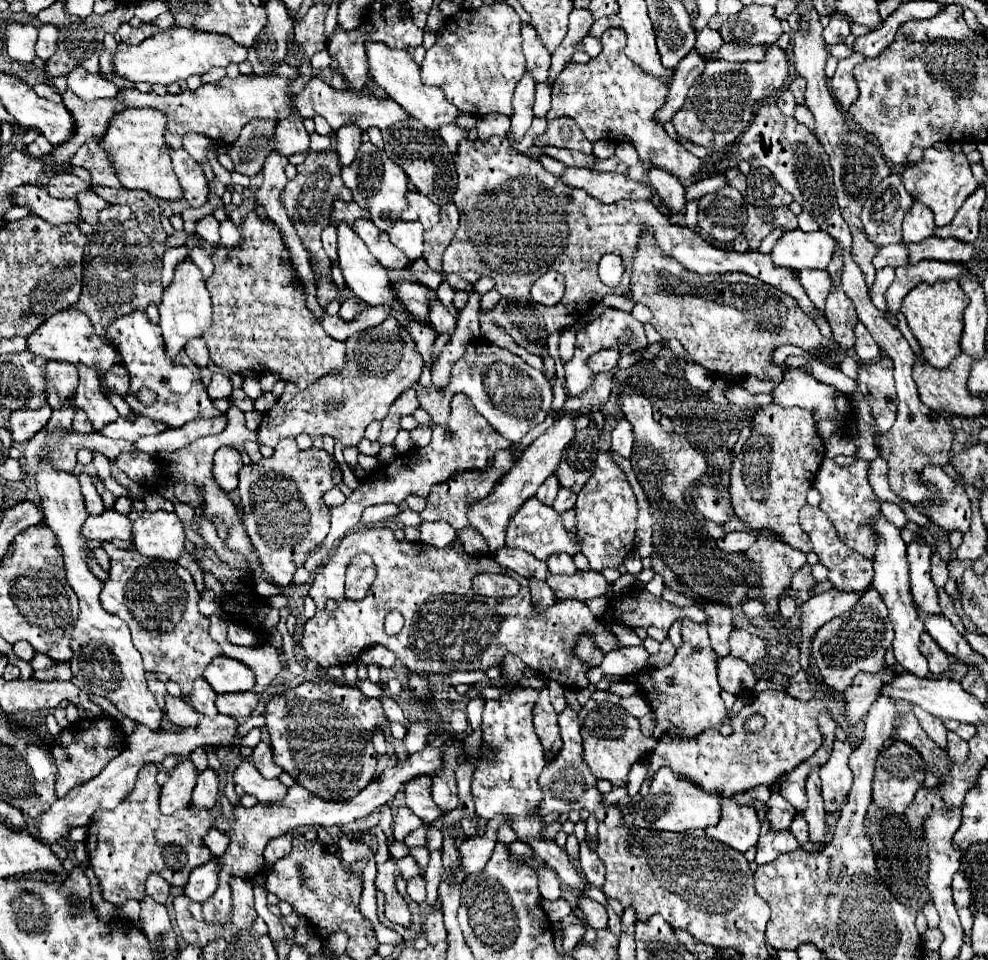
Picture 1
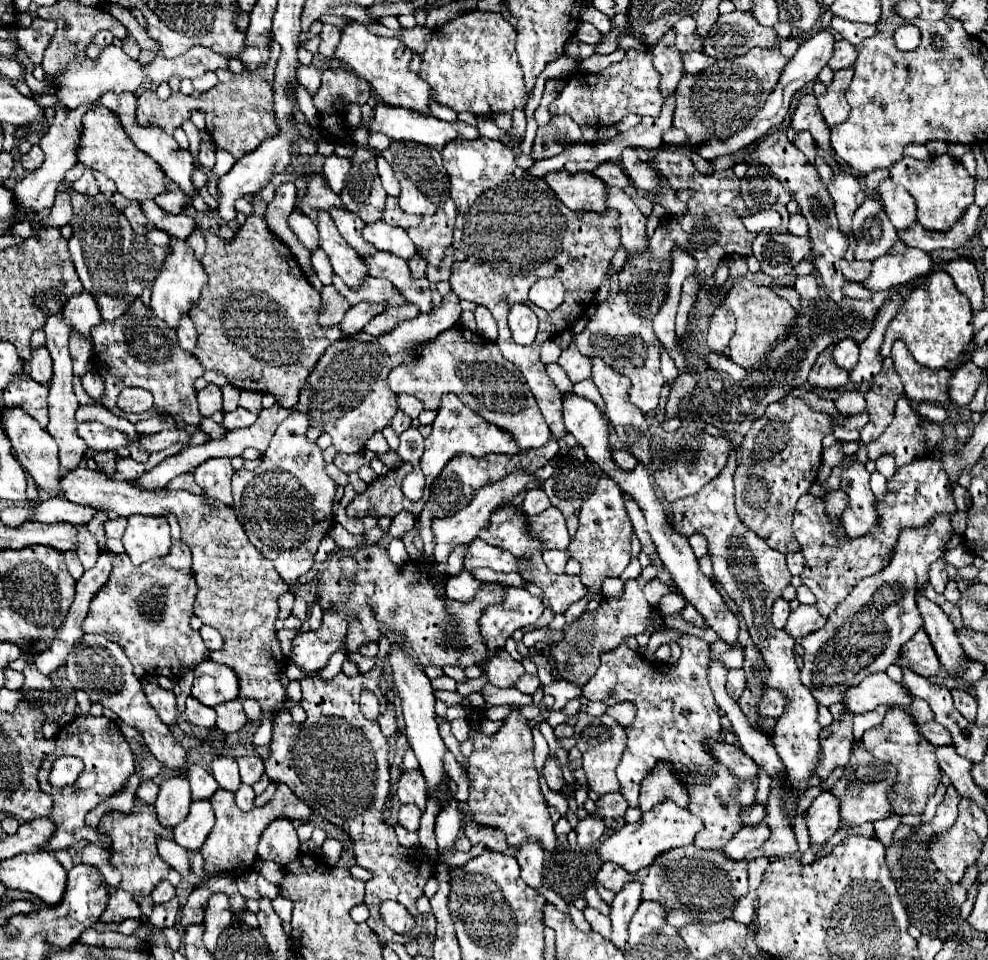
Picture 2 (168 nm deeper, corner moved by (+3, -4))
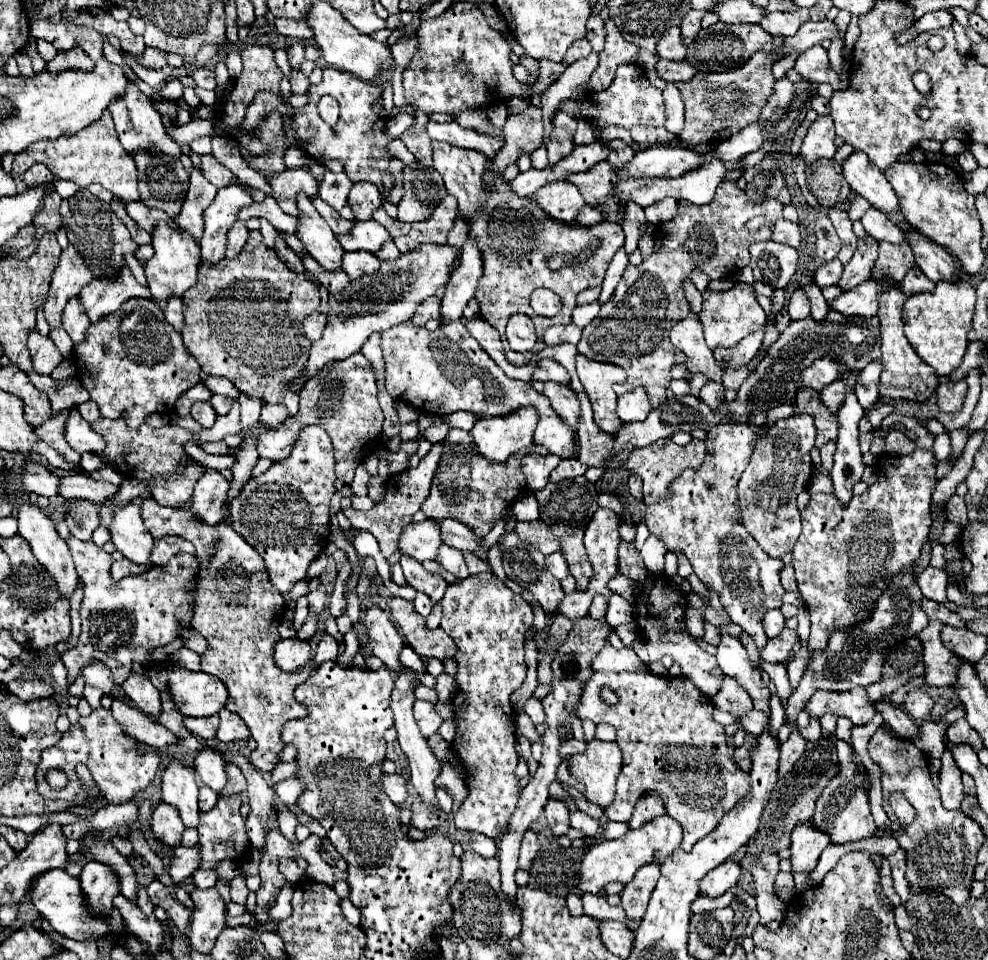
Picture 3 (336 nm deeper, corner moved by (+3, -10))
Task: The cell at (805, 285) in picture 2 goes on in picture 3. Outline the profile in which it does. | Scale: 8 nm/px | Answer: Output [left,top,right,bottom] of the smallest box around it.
[788,287,810,319]

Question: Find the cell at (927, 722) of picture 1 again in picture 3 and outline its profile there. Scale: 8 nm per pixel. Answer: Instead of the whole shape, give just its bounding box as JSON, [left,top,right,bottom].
[904,689,934,721]

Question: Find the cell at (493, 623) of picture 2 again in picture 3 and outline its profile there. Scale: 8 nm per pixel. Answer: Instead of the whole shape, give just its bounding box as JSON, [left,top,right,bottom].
[440,573,534,839]

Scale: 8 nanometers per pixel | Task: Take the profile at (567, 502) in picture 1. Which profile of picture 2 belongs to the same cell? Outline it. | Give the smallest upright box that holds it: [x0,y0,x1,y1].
[530,507,570,549]

